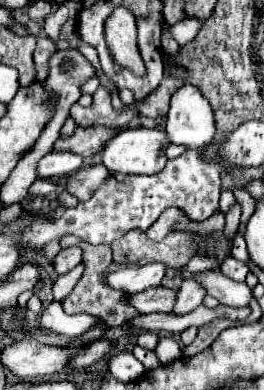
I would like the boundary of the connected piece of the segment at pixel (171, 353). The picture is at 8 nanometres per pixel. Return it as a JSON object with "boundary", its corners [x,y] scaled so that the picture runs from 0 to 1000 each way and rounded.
{"boundary":[[[606,869],[606,879],[598,879],[598,890],[591,890],[583,905],[598,910],[598,921],[606,921],[614,936],[636,936],[636,931],[697,915],[689,890],[659,869]]]}

